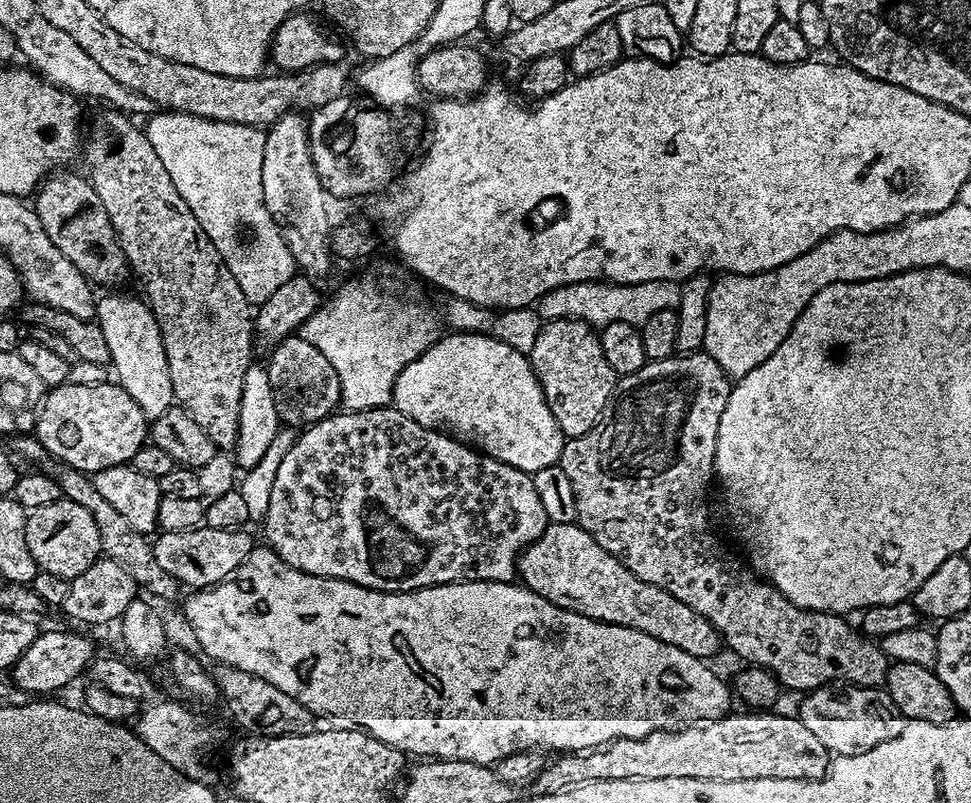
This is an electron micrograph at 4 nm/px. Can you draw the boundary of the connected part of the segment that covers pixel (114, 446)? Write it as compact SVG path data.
M105 382L98 386L74 386L66 383L51 389L45 395L36 418L34 435L46 446L46 450L64 464L77 468L80 472L95 474L103 468L131 461L132 455L146 442L150 424L142 414L138 402L126 394L119 383Z

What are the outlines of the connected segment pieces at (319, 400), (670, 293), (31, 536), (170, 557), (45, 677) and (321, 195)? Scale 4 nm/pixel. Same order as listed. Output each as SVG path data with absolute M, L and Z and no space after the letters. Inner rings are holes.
M293 334L271 350L272 357L266 360L266 367L281 425L300 430L324 420L337 409L340 404L338 370L330 366L330 358L326 358L318 346L310 346L310 342L306 342L299 334Z
M587 280L566 284L548 292L536 301L534 309L541 320L581 320L599 330L610 322L630 322L637 326L644 323L645 316L658 314L658 310L676 308L680 301L680 284L674 280L655 280L641 284L609 284L599 280Z
M63 498L50 502L50 506L38 506L28 512L26 546L30 546L30 554L39 571L58 574L58 578L67 581L90 570L90 566L94 566L94 562L102 556L98 526L94 526L90 510L86 510L86 506L78 506L78 502Z
M203 526L192 528L189 532L160 532L151 541L152 553L166 570L182 586L189 584L189 589L199 590L210 588L213 584L227 580L236 571L236 567L252 553L254 541L247 536L247 531L235 528L234 530L214 530Z
M52 628L49 632L41 631L34 642L10 669L11 683L34 698L48 698L72 684L80 675L89 671L93 663L92 640L80 632L63 632L60 628Z
M299 111L288 112L273 122L264 137L266 146L262 157L262 196L266 210L280 228L297 269L312 281L320 282L334 263L330 243L334 220L328 217L328 191L314 170L307 119Z

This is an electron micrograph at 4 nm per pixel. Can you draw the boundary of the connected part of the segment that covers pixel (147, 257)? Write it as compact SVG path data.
M105 107L103 111L89 124L87 121L86 135L82 140L82 160L84 156L84 164L88 167L87 179L92 181L98 198L102 198L102 206L106 206L120 249L128 259L131 275L140 279L144 287L143 299L156 316L162 346L166 350L175 403L185 408L194 422L198 422L217 449L229 451L235 444L239 426L243 379L254 363L254 306L235 282L190 206L178 194L169 171L162 166L161 159L148 141L145 129L133 117L125 116L114 108Z

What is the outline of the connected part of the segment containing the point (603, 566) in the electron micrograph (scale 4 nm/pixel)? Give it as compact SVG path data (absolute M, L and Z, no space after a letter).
M577 523L549 524L544 533L521 552L518 576L519 579L524 579L521 581L534 594L546 598L554 606L577 612L591 620L617 624L623 628L633 628L642 634L650 634L670 646L678 646L678 650L686 650L686 654L691 656L709 658L708 656L714 655L716 651L721 651L722 641L718 630L714 630L714 626L710 626L710 622L706 622L702 614L690 610L686 602L678 602L674 594L658 586L650 586L650 582L642 582L642 578L630 574L630 570L626 570L621 560L602 550L602 546L598 546L598 542L594 542L594 538L590 538L590 534L582 530Z

